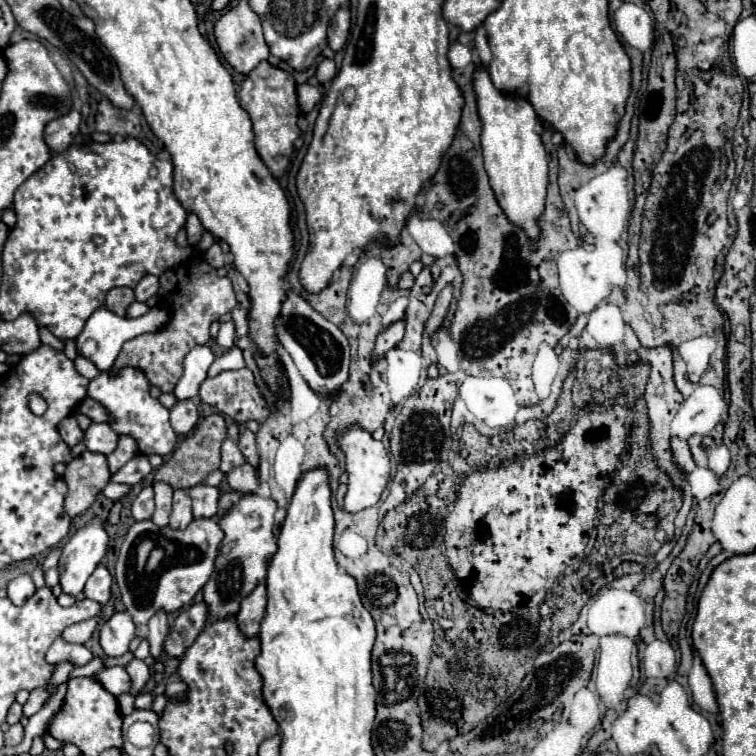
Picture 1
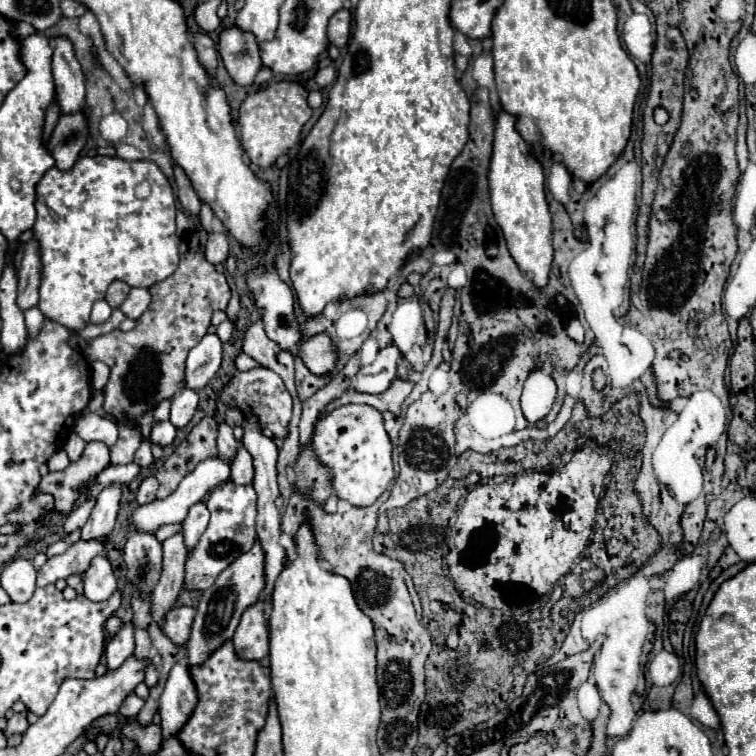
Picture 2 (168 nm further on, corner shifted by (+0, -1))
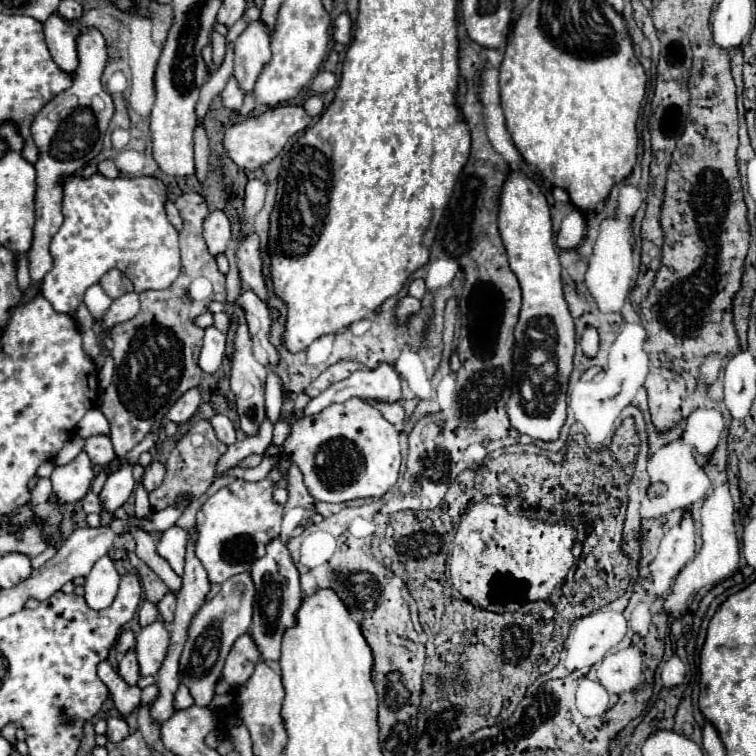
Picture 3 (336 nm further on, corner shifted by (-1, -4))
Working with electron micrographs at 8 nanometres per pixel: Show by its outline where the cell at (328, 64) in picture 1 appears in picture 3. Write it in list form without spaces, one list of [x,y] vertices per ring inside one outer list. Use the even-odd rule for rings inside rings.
[[[320,71],[320,73],[314,77],[310,89],[312,89],[314,93],[320,93],[320,95],[322,95],[322,93],[334,89],[334,85],[336,85],[336,75],[330,73],[330,71]]]

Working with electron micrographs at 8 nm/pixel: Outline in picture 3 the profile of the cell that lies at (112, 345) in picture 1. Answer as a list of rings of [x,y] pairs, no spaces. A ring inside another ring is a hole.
[[[94,285],[94,287],[90,287],[90,289],[86,291],[84,303],[86,303],[88,311],[92,313],[92,317],[94,317],[96,321],[100,321],[100,319],[106,315],[106,311],[110,309],[112,299],[102,291],[100,285]]]

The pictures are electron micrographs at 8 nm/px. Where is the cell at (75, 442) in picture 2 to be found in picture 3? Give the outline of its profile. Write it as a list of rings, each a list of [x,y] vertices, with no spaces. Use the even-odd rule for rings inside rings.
[[[80,451],[76,455],[74,461],[70,461],[64,467],[56,467],[54,473],[50,475],[52,479],[52,487],[54,493],[58,495],[58,499],[62,503],[72,503],[82,499],[88,489],[90,483],[94,479],[94,471],[92,471],[92,463],[86,455],[86,451]]]

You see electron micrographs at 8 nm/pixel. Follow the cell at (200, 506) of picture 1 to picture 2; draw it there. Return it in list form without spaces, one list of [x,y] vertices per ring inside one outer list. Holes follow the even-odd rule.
[[[197,502],[195,506],[191,506],[185,522],[183,522],[183,536],[185,536],[185,546],[191,552],[197,544],[197,540],[201,538],[201,532],[205,532],[209,522],[209,510],[205,508],[203,502]]]

